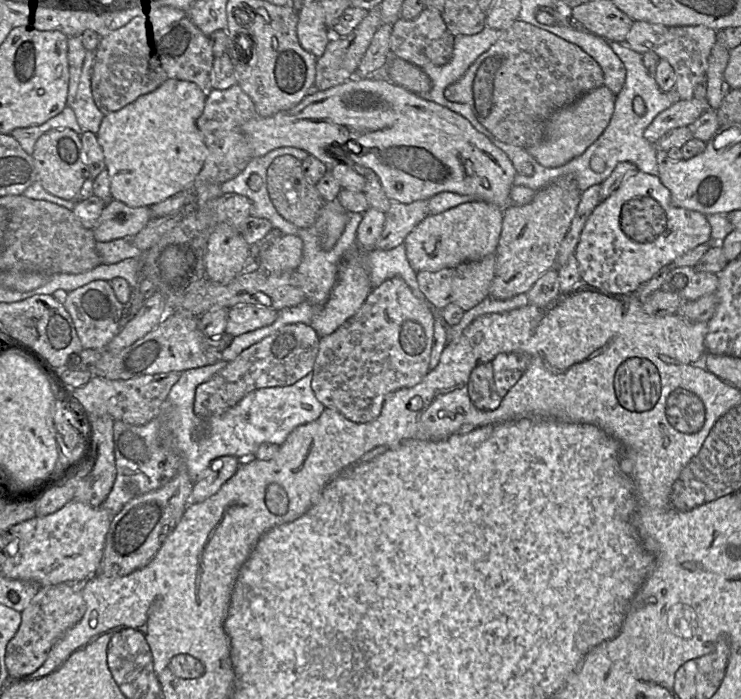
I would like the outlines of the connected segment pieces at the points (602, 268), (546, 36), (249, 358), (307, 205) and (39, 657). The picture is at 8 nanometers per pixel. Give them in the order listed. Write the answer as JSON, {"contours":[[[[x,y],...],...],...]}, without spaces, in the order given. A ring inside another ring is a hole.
{"contours":[[[[638,170],[629,174],[609,197],[595,207],[581,232],[575,256],[582,283],[615,294],[628,294],[635,293],[663,266],[711,240],[711,226],[705,214],[675,206],[670,190],[659,176]]],[[[520,19],[501,31],[498,40],[481,54],[465,74],[445,89],[445,97],[469,105],[477,120],[502,142],[529,149],[539,144],[550,115],[588,92],[604,85],[604,74],[595,59],[576,44]]],[[[289,324],[251,346],[205,383],[196,388],[194,412],[200,418],[218,416],[252,391],[293,385],[312,372],[320,337],[308,324]]],[[[291,155],[276,158],[267,169],[267,190],[277,212],[298,228],[311,227],[319,216],[324,200],[316,188],[305,177],[302,162]]],[[[84,582],[40,587],[21,612],[20,626],[6,647],[5,666],[10,678],[22,678],[35,672],[44,663],[53,645],[82,619],[86,611],[83,588]]]]}

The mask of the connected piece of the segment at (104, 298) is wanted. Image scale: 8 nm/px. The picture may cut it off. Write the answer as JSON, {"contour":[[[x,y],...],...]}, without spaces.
{"contour":[[[92,281],[71,292],[68,292],[63,306],[73,321],[75,330],[84,349],[103,350],[120,331],[119,320],[122,316],[124,305],[116,298],[109,281]]]}

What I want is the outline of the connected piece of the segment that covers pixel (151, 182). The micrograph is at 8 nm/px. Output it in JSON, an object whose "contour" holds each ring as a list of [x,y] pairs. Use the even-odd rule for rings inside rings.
{"contour":[[[169,79],[153,92],[104,116],[96,138],[108,173],[110,202],[132,210],[150,210],[152,206],[191,188],[207,157],[207,147],[197,127],[205,102],[206,94],[195,83]]]}

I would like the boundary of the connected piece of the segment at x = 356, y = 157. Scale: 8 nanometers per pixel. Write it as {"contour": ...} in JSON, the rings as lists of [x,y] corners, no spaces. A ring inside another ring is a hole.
{"contour":[[[351,78],[327,90],[313,90],[299,104],[288,110],[277,112],[270,117],[257,115],[251,118],[241,126],[241,131],[250,143],[253,158],[263,156],[276,148],[295,147],[319,159],[329,168],[329,171],[334,166],[340,164],[340,160],[345,161],[345,159],[349,159],[354,164],[369,168],[378,176],[386,195],[392,202],[397,201],[408,204],[417,200],[429,200],[431,197],[441,192],[454,192],[461,195],[473,195],[480,200],[484,200],[501,208],[512,204],[510,201],[510,192],[514,186],[516,169],[505,152],[491,143],[486,136],[477,131],[462,115],[433,101],[426,100],[420,95],[392,83],[389,79]]]}

